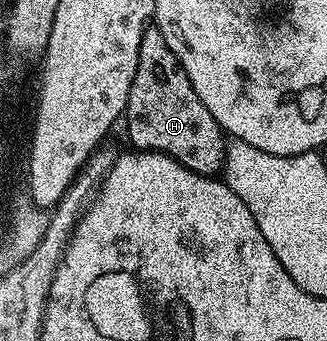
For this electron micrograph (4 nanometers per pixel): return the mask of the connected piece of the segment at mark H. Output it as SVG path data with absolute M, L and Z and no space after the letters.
M154 26L145 29L137 50L137 74L133 74L133 86L129 86L125 124L126 120L132 149L163 152L199 176L222 173L225 133L213 114L205 110L201 98L197 98L197 90L193 90L185 70L177 62L177 54L169 50L165 34Z

